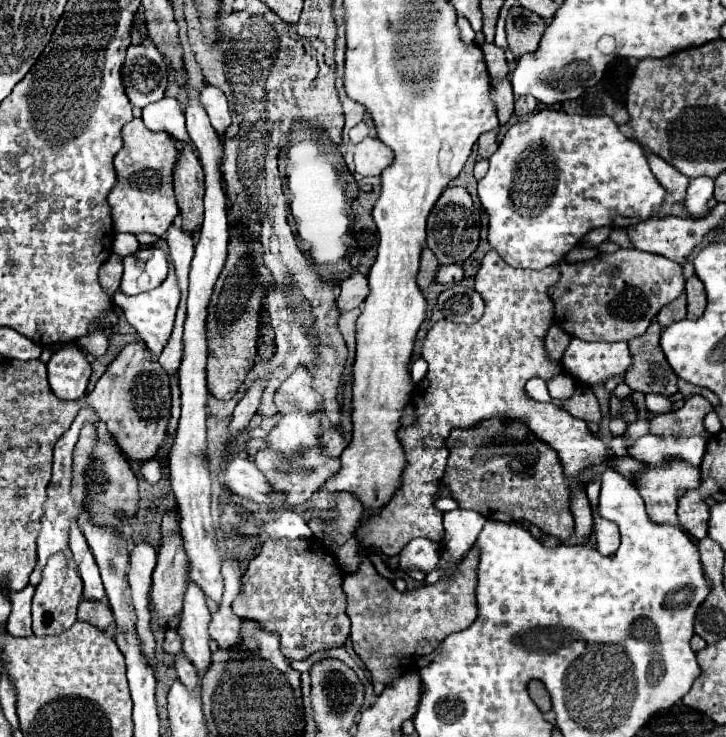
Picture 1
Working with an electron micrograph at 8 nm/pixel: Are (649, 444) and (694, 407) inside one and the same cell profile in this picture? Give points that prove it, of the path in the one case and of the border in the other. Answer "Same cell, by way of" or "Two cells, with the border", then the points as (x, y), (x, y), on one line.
Two cells, with the border (650, 434), (664, 437), (703, 436), (703, 438), (707, 440)

